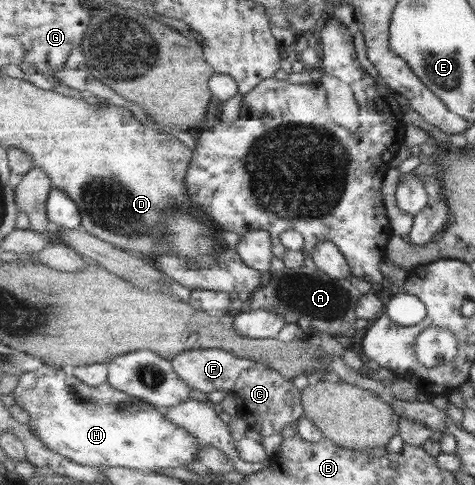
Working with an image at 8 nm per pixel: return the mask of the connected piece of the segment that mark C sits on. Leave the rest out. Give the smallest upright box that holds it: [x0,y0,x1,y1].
[231,365,305,438]

